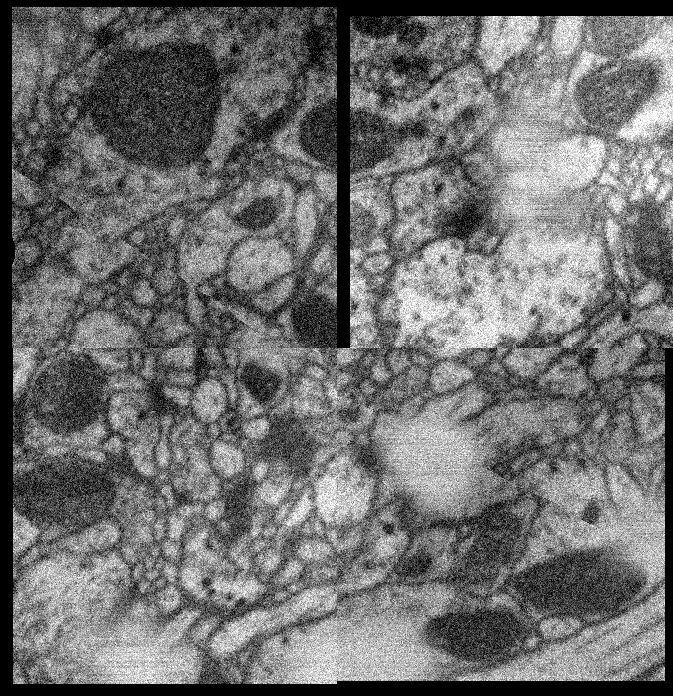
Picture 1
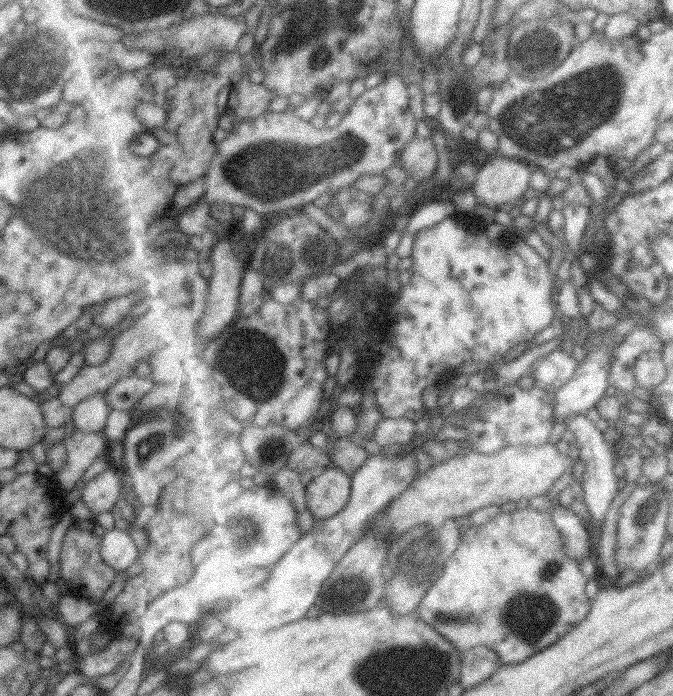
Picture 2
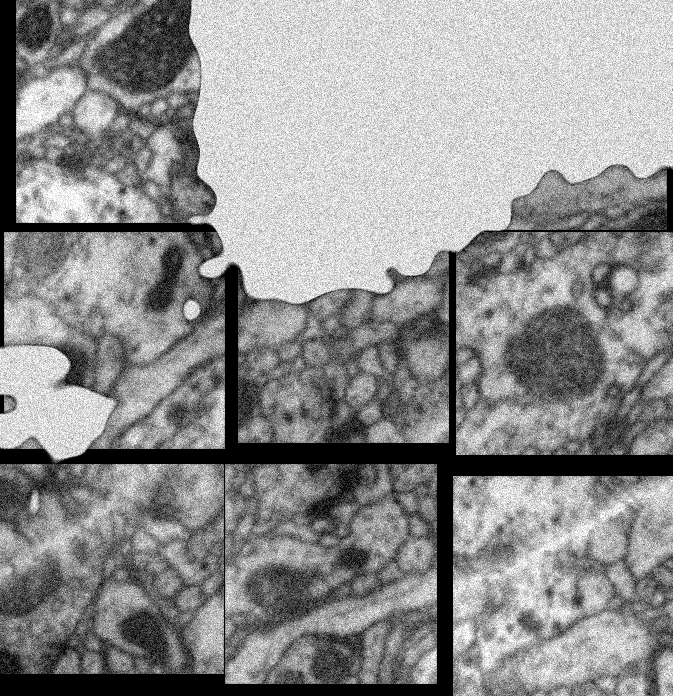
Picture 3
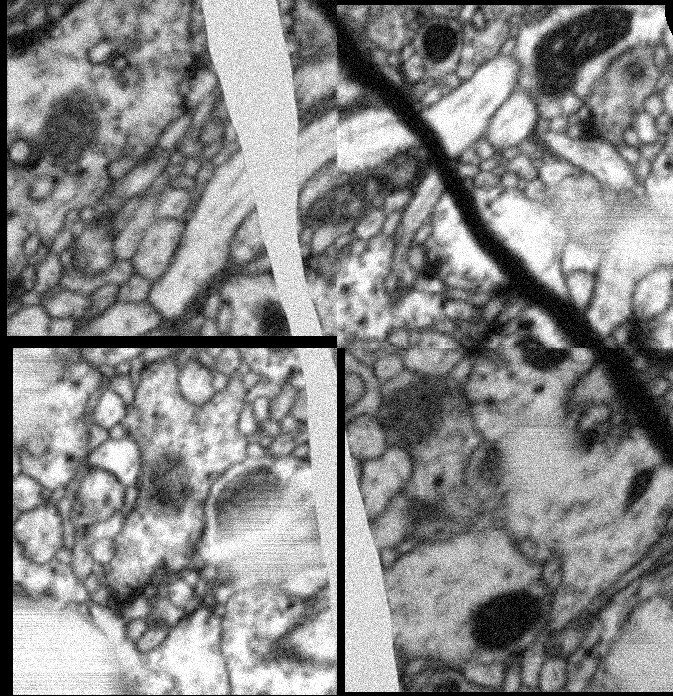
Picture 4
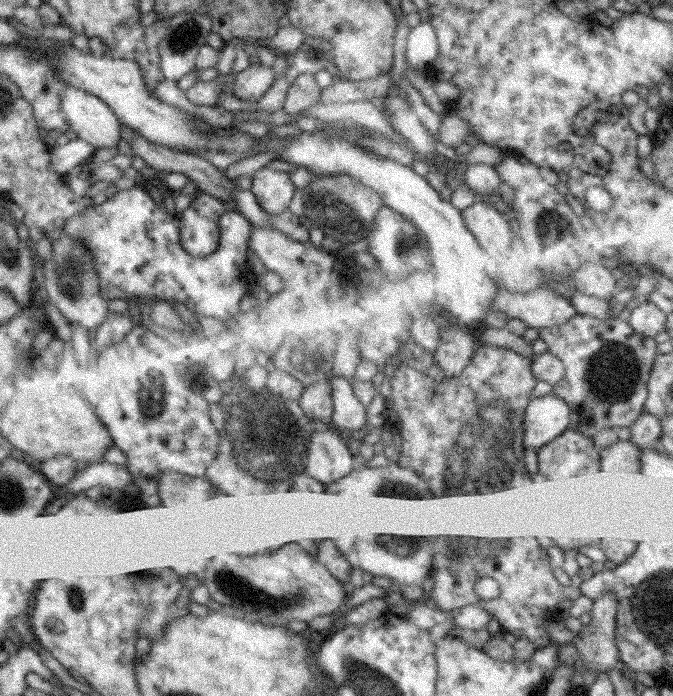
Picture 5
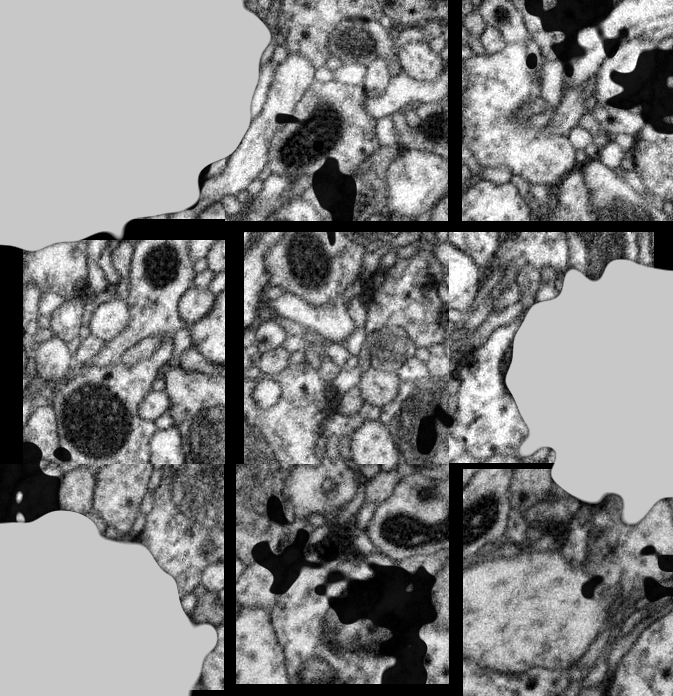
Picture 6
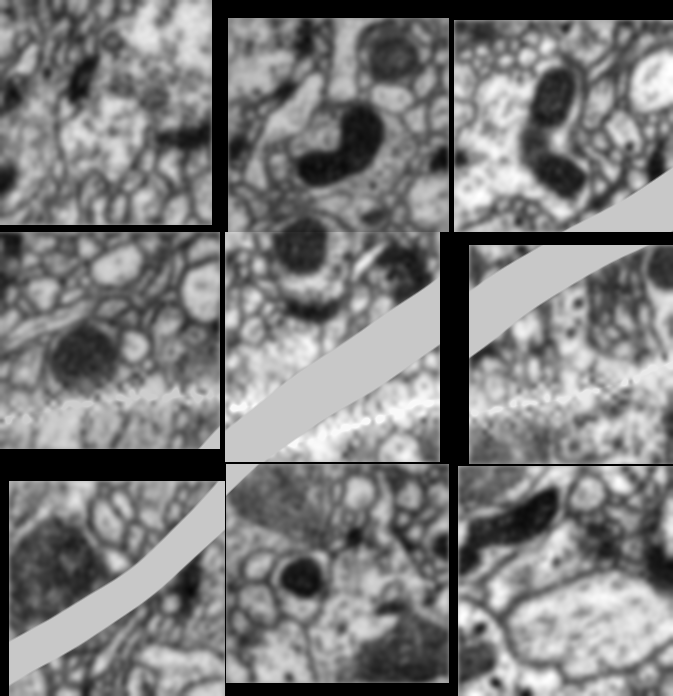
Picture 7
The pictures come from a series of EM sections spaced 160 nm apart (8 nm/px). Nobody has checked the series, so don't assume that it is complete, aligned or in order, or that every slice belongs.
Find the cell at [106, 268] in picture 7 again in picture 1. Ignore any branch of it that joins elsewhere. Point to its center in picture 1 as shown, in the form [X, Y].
[100, 339]

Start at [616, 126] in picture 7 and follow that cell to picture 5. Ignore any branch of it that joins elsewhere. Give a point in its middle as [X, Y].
[64, 158]

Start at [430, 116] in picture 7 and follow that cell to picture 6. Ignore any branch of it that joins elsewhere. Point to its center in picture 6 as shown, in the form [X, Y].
[401, 90]

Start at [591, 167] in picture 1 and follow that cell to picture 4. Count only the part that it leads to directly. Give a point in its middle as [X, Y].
[517, 119]

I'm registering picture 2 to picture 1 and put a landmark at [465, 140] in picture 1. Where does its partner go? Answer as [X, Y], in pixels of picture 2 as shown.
[385, 170]

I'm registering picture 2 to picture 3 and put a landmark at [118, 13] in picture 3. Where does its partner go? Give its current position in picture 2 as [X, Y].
[542, 72]

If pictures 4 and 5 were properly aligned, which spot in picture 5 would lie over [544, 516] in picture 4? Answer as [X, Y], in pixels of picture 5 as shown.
[161, 618]

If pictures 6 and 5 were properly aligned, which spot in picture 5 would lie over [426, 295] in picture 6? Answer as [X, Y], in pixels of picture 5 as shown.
[292, 294]

